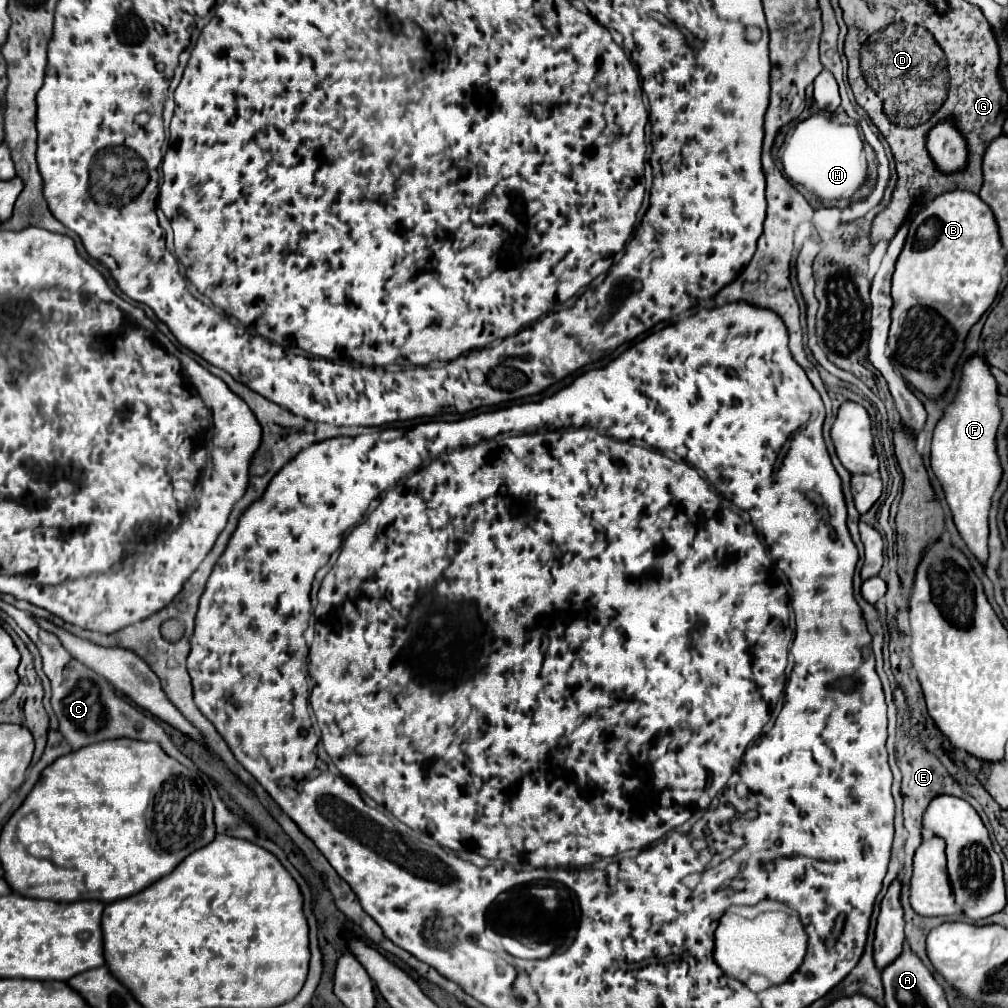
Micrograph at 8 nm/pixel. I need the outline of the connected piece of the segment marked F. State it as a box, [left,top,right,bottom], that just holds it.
[930,353,1002,565]

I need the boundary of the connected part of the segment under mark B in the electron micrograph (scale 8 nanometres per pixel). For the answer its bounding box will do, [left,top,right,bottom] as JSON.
[888,191,1004,397]

